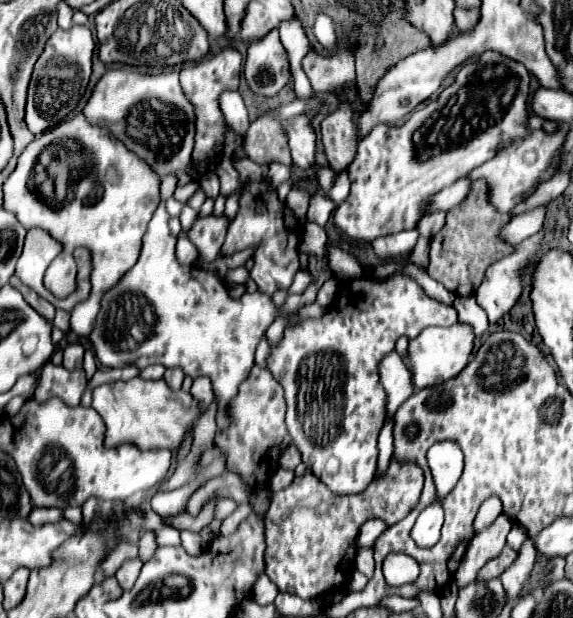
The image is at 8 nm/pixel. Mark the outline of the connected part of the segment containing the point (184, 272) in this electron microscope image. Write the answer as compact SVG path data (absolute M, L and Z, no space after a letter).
M161 201L153 219L149 221L147 233L143 237L141 257L133 269L125 273L125 277L105 293L101 313L97 317L97 325L91 333L91 343L95 349L95 357L103 367L125 367L137 365L141 369L161 363L169 369L179 367L189 377L207 375L213 383L213 393L217 397L217 427L229 427L229 403L233 395L237 395L237 387L249 375L253 363L253 353L259 341L263 339L267 327L279 315L279 307L271 301L271 297L259 291L243 293L239 299L229 297L225 283L211 273L201 271L199 267L181 265L175 257L175 237L169 233L169 213L165 211L165 203Z

